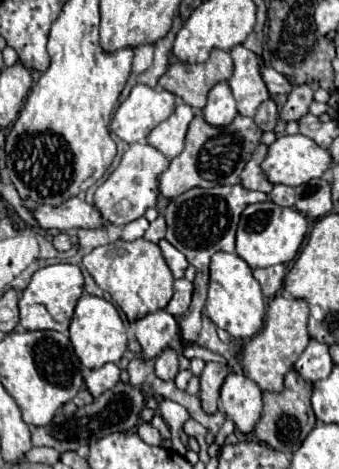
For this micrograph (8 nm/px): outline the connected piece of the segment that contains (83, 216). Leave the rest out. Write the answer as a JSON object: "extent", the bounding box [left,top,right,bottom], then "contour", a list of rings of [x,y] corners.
{"extent":[23,197,103,229],"contour":[[[71,197],[57,207],[23,199],[23,207],[35,217],[41,229],[95,229],[103,225],[99,211],[79,197]]]}

